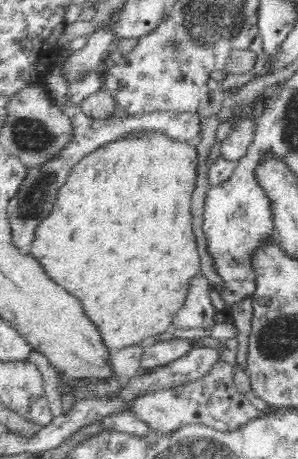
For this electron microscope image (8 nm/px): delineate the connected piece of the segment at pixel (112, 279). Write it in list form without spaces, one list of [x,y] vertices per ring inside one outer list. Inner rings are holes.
[[[141,131],[115,138],[82,157],[81,161],[73,167],[65,185],[59,189],[53,209],[45,221],[39,225],[37,239],[33,241],[30,253],[39,260],[39,263],[43,264],[43,267],[47,267],[53,281],[61,283],[65,289],[73,289],[81,297],[85,309],[89,311],[89,318],[99,326],[105,344],[113,351],[125,346],[140,344],[147,337],[170,331],[173,328],[174,315],[185,303],[190,279],[200,270],[201,265],[198,239],[193,230],[192,210],[194,193],[198,189],[199,163],[199,151],[196,147],[192,147],[188,142],[168,137],[165,133]]]

